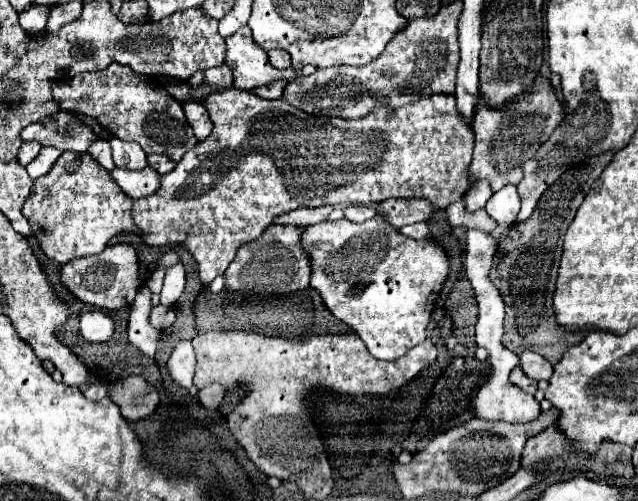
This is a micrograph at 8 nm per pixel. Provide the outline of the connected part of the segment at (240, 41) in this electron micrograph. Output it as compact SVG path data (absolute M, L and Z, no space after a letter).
M248 27L238 29L234 35L226 39L226 65L234 75L234 87L252 91L270 81L296 77L296 70L290 66L280 73L268 63L268 55L252 41L252 33Z

